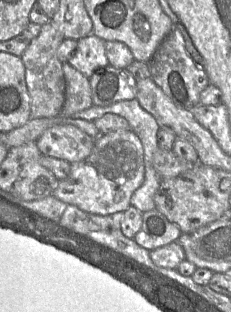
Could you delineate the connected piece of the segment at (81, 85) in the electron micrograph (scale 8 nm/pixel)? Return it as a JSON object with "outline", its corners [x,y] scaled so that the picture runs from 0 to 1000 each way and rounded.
{"outline":[[[268,202],[281,247],[281,324],[255,365],[312,375],[403,337],[385,250],[303,208]]]}

